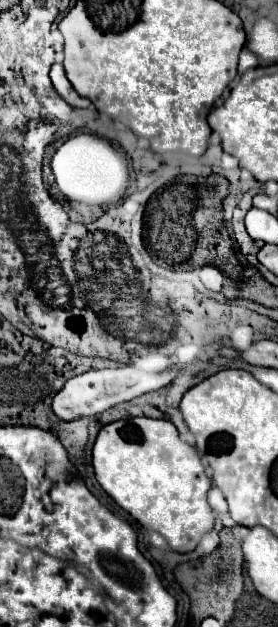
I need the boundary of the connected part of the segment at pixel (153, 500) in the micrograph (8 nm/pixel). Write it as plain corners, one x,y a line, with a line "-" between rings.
128,418
102,426
94,442
92,466
96,472
96,480
100,482
104,492
108,492
114,502
124,508
132,518
136,518
144,528
162,534
172,550
192,552
202,536
214,528
214,514
206,502
210,480
204,474
198,452
180,438
172,422
154,418

